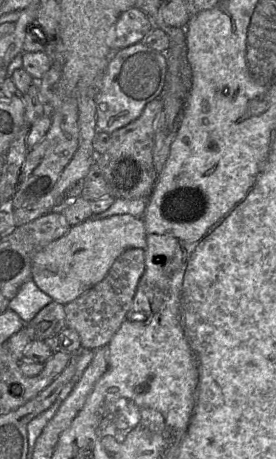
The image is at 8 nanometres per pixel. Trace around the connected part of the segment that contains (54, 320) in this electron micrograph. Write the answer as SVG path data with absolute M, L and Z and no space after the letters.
M53 300L26 326L31 340L45 341L49 337L58 336L66 327L65 306Z

